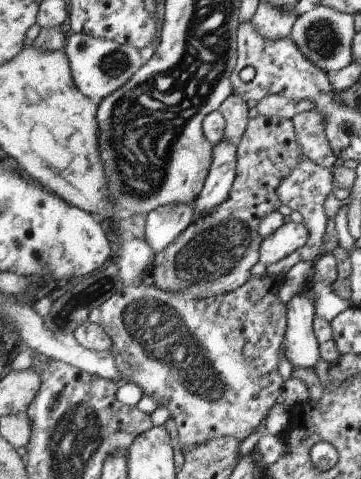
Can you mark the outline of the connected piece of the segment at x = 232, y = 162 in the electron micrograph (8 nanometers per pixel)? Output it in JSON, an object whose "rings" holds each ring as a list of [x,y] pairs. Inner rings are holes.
{"rings":[[[226,138],[215,145],[211,170],[208,172],[203,191],[197,196],[196,212],[193,222],[202,220],[214,208],[224,203],[231,194],[238,166],[238,148]]]}

